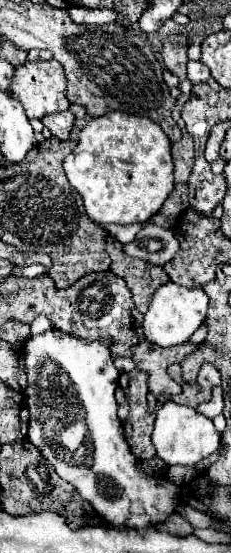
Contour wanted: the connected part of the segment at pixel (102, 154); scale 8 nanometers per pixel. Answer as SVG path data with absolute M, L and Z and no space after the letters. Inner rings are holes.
M112 111L90 119L80 131L76 149L66 157L64 171L82 195L86 213L96 223L148 223L174 191L172 143L158 123L146 115Z

